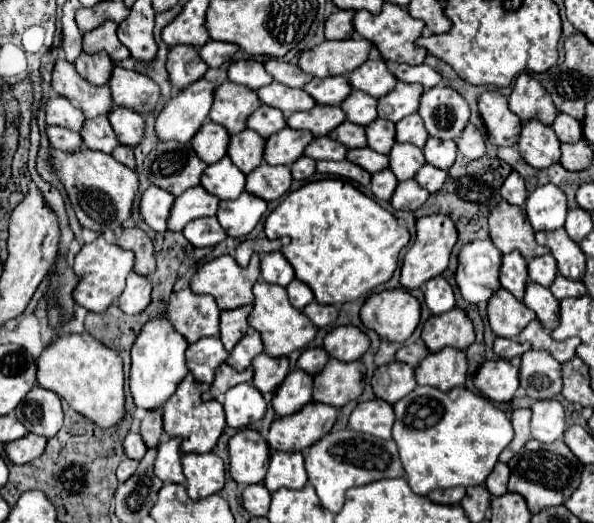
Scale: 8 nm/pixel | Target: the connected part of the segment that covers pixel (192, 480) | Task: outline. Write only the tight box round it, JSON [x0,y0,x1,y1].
[181,453,225,501]

